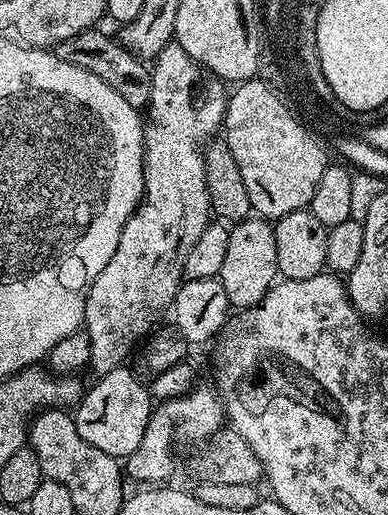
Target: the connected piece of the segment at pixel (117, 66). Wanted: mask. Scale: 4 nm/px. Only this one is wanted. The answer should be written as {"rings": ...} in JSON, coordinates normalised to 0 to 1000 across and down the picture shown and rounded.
{"rings":[[[235,54],[175,78],[147,82],[134,91],[134,101],[155,117],[175,124],[196,124],[237,140],[237,148],[258,148],[258,155],[268,155],[278,171],[309,179],[309,186],[320,186],[320,194],[330,194],[330,202],[340,202],[345,214],[366,217],[384,208],[389,130],[369,115],[353,113],[345,103],[325,95],[302,72],[281,74],[263,54]]]}

